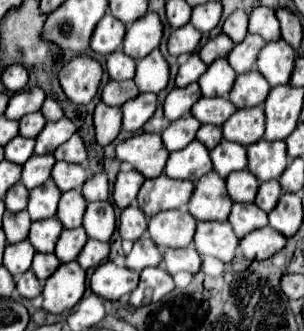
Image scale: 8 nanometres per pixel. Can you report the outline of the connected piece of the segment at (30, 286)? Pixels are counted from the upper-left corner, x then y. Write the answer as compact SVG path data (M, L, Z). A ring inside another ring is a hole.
M26 271L18 281L16 281L16 289L22 297L32 299L36 295L42 293L42 283L36 279L36 275L32 271Z

